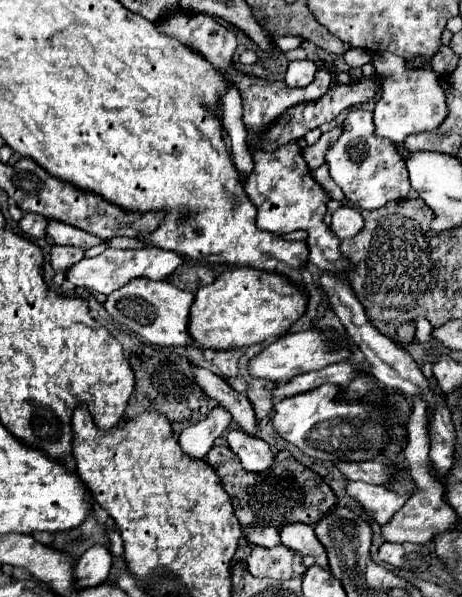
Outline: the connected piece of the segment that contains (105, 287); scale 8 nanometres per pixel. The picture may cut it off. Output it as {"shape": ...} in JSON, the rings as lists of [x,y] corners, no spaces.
{"shape":[[[107,248],[103,254],[95,256],[95,258],[83,258],[81,262],[73,264],[65,274],[67,280],[75,286],[83,286],[101,294],[109,294],[115,288],[121,288],[127,280],[143,276],[143,278],[151,278],[151,280],[163,280],[169,274],[173,274],[173,270],[183,262],[183,258],[175,252],[163,250],[163,248],[141,248],[141,250],[113,250]]]}

